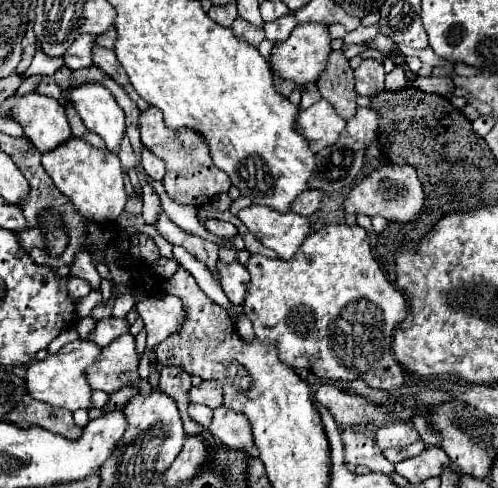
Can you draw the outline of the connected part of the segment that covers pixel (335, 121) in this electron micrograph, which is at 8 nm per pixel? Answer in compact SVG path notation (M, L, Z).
M319 100L313 106L309 106L307 110L299 112L297 126L309 140L309 146L315 152L319 152L337 142L337 138L341 136L341 132L347 126L347 120L343 120L335 112L331 102Z

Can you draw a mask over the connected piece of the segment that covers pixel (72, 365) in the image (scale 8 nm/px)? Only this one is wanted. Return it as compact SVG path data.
M77 340L71 344L65 344L57 354L47 354L45 360L35 360L27 370L27 392L35 396L41 402L47 402L57 408L67 408L75 412L77 408L89 408L91 406L91 386L87 384L85 368L97 362L101 356L101 346L89 342L89 340Z

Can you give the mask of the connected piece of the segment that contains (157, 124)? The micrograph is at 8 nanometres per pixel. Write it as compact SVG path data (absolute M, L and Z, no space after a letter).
M149 106L139 118L141 126L141 142L145 144L147 150L151 150L155 156L159 156L165 166L165 190L167 194L177 202L177 204L189 204L195 208L201 208L209 204L217 194L223 194L229 190L231 180L223 170L219 170L209 156L207 146L203 146L203 140L199 134L191 134L191 130L167 130L163 124L163 114L155 106Z

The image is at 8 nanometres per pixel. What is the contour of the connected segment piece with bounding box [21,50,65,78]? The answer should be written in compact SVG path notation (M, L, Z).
M37 50L35 58L33 58L33 62L29 66L29 70L21 74L21 76L23 78L33 75L53 76L57 72L57 68L63 68L63 64L65 64L63 56L59 56L59 58L47 58L47 54L43 54L41 50Z

